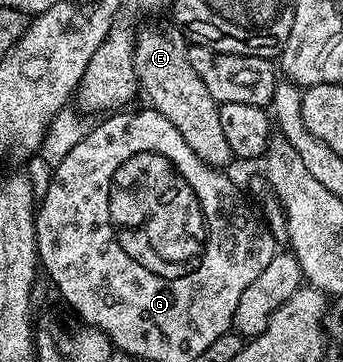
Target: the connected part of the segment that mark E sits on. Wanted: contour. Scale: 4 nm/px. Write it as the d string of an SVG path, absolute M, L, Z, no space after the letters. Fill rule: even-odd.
M142 27L138 31L137 45L133 47L138 85L149 95L148 103L153 111L163 114L163 118L183 134L183 140L195 150L199 159L212 168L224 169L224 164L234 163L235 157L219 122L219 105L191 67L190 45L185 33L169 28Z

